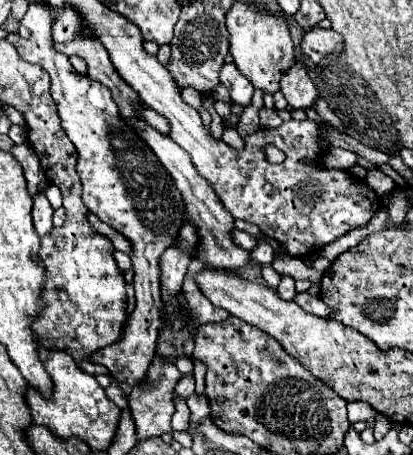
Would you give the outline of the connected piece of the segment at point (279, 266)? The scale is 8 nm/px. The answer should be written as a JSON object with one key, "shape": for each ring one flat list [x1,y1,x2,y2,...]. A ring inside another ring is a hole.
{"shape":[[282,254,274,260,272,268,280,274,280,276,290,276,294,280,304,280,310,276,310,282,320,282,322,274,314,268,308,270,308,266,300,260,300,258,294,258,294,256,288,256,288,254]]}

